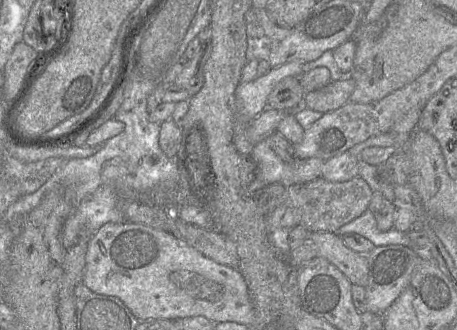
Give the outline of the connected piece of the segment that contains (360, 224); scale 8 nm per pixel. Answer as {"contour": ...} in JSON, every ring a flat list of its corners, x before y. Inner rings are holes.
{"contour":[[366,210,362,215,342,226,337,234,355,233,368,239,375,247,387,245,402,245,412,247,407,233,402,233,392,228,386,232,380,231,376,226,376,220,370,210]]}

